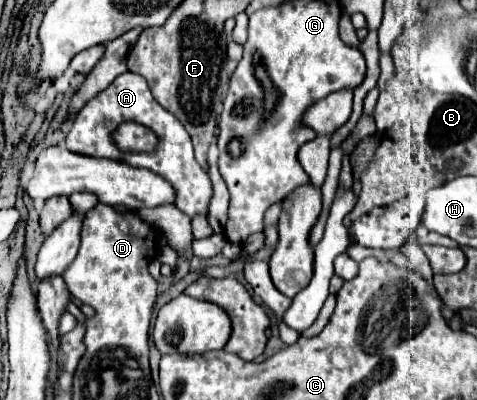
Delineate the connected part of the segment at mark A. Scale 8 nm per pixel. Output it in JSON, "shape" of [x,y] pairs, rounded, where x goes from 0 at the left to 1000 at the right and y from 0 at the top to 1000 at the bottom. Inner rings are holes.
{"shape":[[[264,178],[264,183],[247,188],[218,228],[210,228],[201,243],[193,243],[155,288],[151,318],[147,318],[147,328],[138,338],[138,373],[155,378],[155,383],[172,383],[172,388],[256,398],[277,418],[306,418],[306,423],[331,433],[335,443],[344,443],[348,453],[356,453],[356,463],[369,478],[369,518],[377,528],[386,528],[398,543],[436,538],[440,498],[449,488],[444,453],[440,453],[436,433],[419,418],[411,393],[407,393],[398,338],[390,333],[382,308],[356,278],[348,278],[340,263],[327,258],[327,248],[314,238],[310,208],[302,203],[298,188],[281,188],[281,183]],[[268,298],[289,303],[289,308],[323,323],[323,333],[335,348],[327,378],[319,378],[319,383],[252,383],[239,368],[239,358],[231,348],[231,333],[256,303],[268,303]]]}

